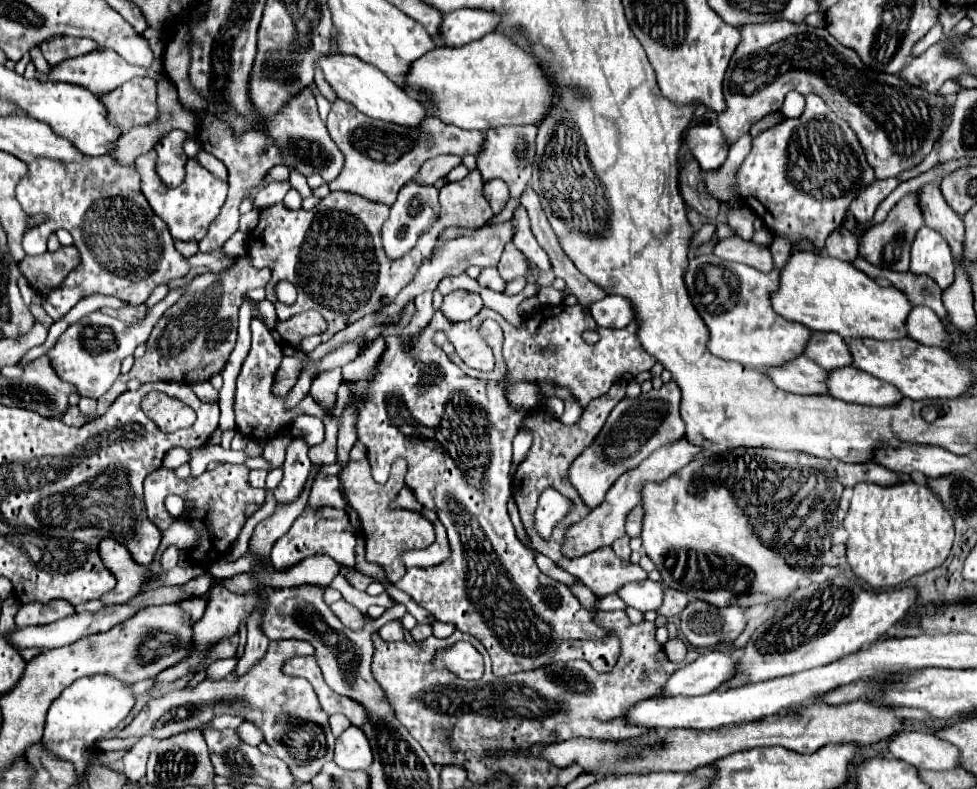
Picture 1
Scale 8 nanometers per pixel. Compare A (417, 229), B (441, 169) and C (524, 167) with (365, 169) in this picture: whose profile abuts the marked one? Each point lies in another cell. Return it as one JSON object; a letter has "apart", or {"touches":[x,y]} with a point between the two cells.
{"A":{"touches":[400,189]},"B":{"touches":[434,157]},"C":{"touches":[484,144]}}

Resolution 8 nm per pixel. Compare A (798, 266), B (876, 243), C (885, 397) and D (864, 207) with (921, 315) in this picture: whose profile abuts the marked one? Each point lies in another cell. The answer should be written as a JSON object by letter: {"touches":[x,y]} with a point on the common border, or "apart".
{"A":{"touches":[904,321]},"B":"apart","C":"apart","D":"apart"}

